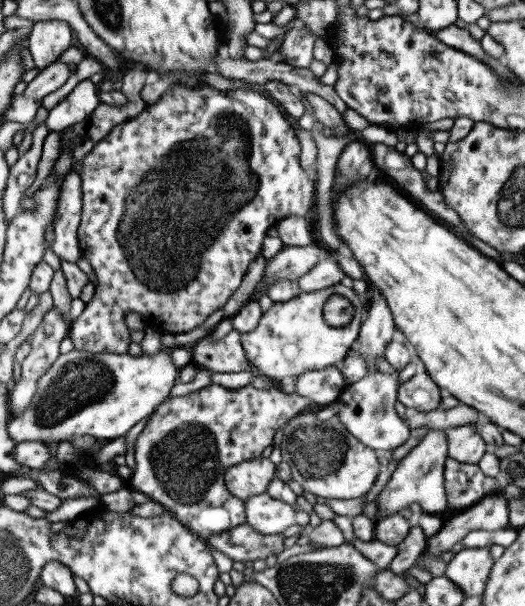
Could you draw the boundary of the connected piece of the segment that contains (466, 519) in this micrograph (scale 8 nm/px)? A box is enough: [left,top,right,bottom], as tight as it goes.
[425,494,507,558]

